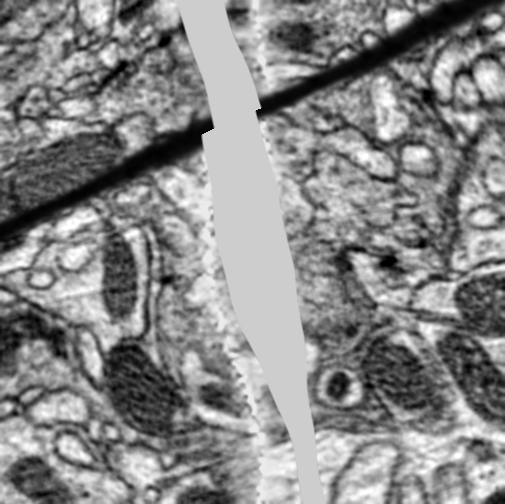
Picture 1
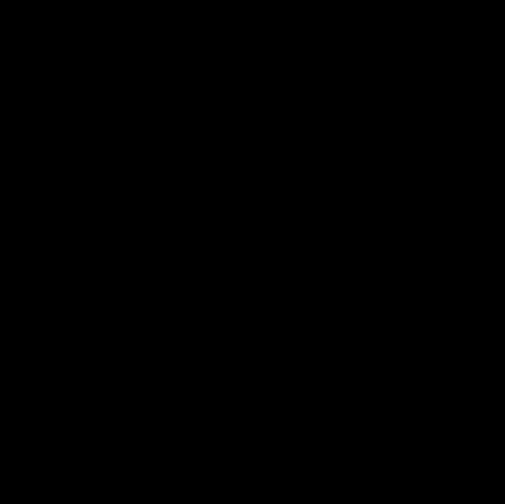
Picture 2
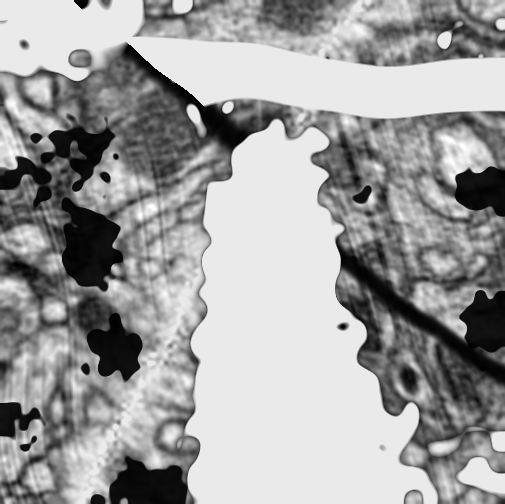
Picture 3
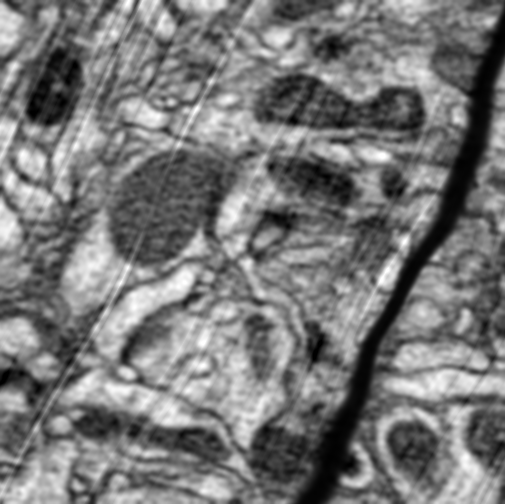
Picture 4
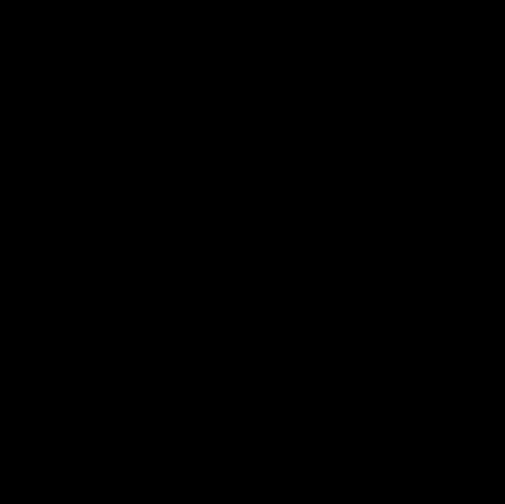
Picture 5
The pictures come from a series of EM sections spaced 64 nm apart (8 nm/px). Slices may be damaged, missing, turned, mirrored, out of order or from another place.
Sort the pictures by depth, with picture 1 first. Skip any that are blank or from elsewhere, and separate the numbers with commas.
1, 3, 4

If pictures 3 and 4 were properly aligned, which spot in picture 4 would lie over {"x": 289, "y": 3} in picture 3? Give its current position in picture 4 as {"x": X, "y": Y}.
{"x": 294, "y": 99}

